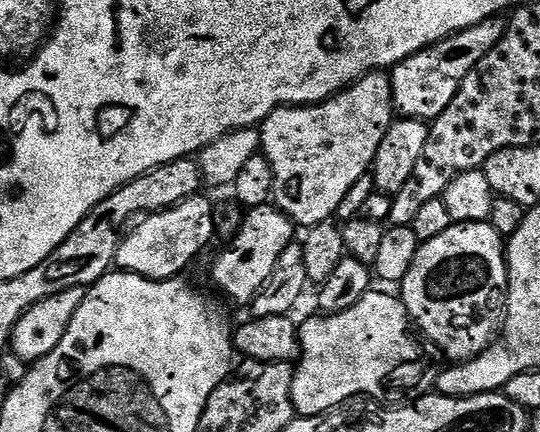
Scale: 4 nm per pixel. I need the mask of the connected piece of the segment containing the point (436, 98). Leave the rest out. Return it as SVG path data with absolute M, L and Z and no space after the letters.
M501 18L487 19L471 31L462 31L459 35L451 35L437 47L429 48L413 59L405 59L389 72L390 88L394 98L395 112L404 119L421 119L433 121L452 105L452 97L460 89L460 85L496 49L498 42L504 37L507 24Z

